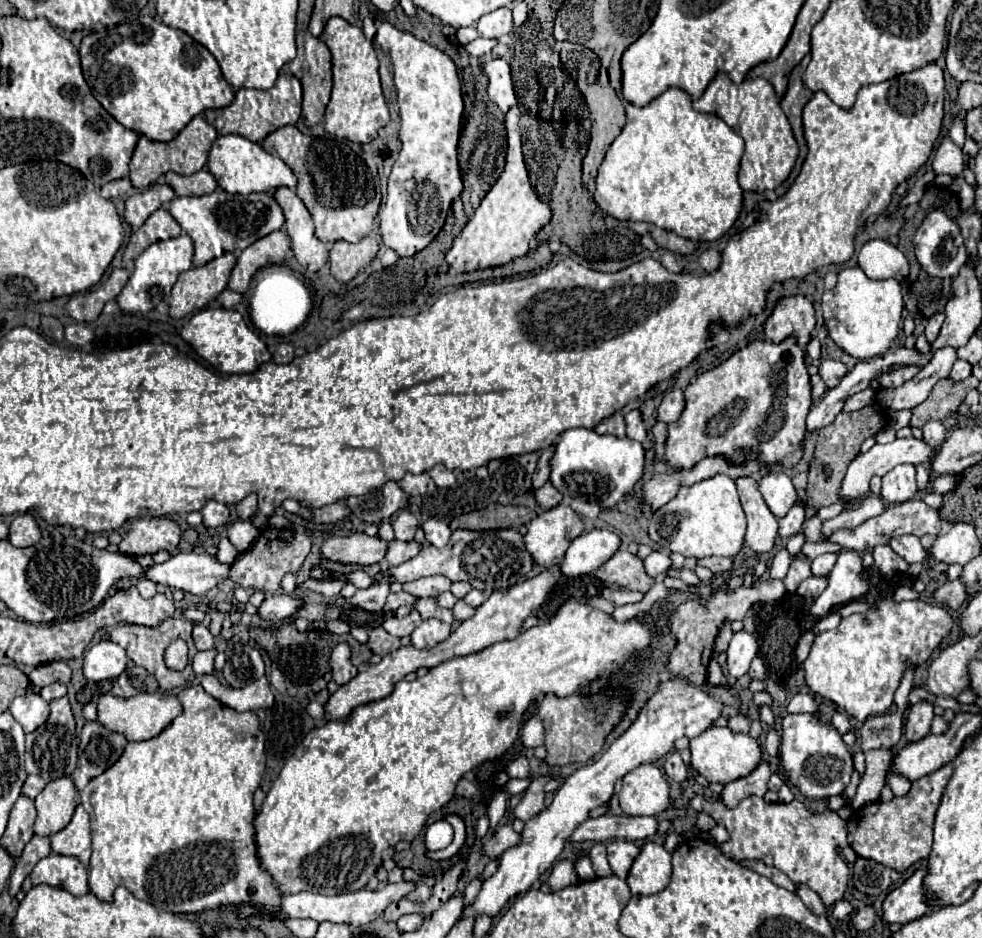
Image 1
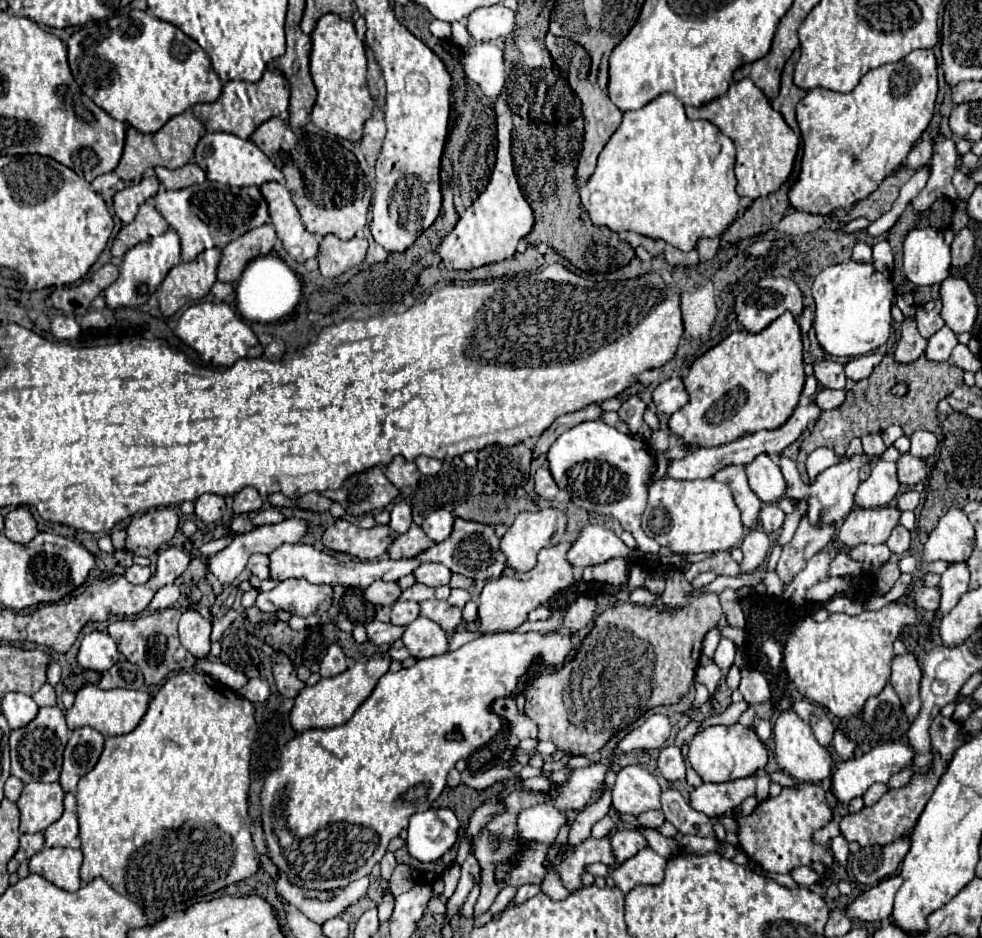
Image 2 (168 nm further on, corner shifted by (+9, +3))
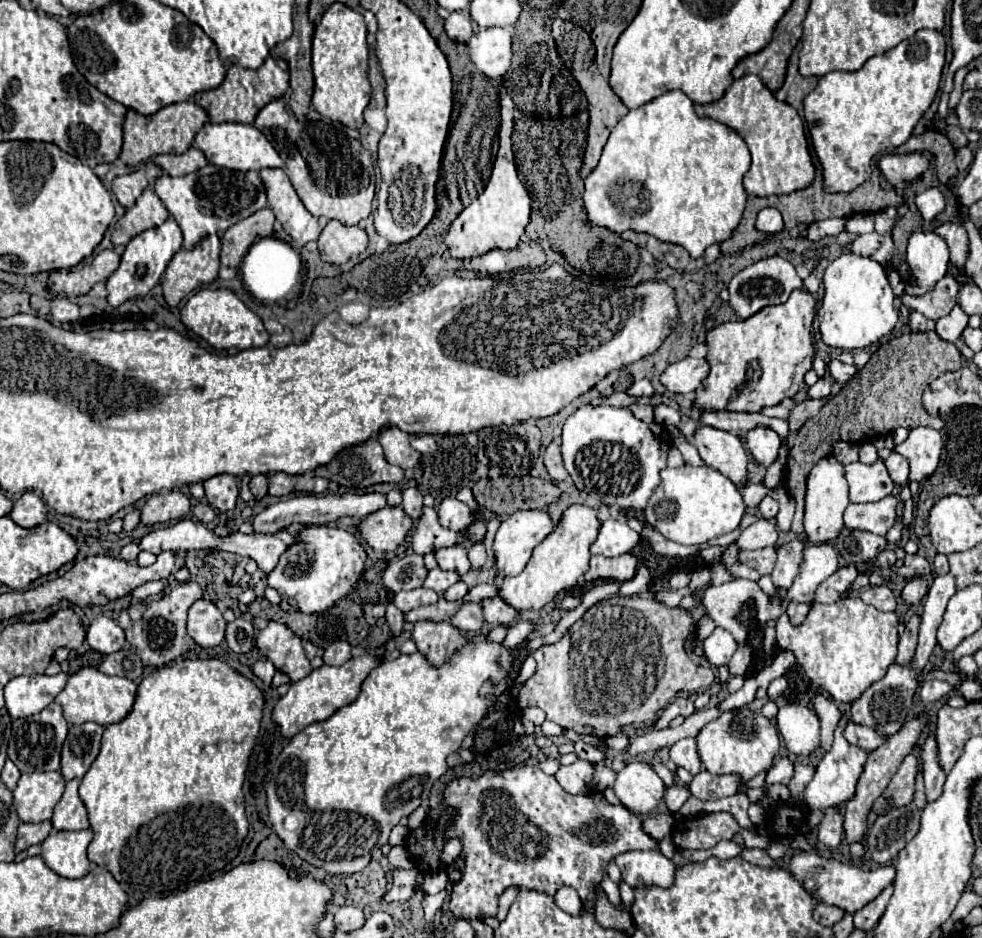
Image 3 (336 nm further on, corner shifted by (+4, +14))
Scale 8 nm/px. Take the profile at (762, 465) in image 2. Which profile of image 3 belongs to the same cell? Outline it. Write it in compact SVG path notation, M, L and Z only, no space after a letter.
M756 426L752 430L748 430L746 434L746 446L750 450L750 454L754 456L754 460L762 466L770 466L776 456L778 456L778 448L780 448L780 436L764 426Z

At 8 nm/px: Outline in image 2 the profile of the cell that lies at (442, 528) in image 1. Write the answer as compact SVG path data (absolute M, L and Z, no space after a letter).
M437 509L429 517L425 517L421 529L425 531L425 535L429 539L439 543L439 541L449 537L449 533L453 529L453 515L449 511L445 511L445 509Z

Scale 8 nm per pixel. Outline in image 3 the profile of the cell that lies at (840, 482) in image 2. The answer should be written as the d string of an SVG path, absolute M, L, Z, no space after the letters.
M826 456L822 462L814 466L814 470L808 476L808 490L806 490L806 512L804 512L804 536L810 544L824 544L834 540L840 530L844 528L842 514L846 506L850 504L848 500L848 484L842 474L844 466L834 458Z

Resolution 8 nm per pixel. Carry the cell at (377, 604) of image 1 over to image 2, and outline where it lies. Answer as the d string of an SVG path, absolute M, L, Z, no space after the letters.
M375 581L363 591L363 599L373 603L373 605L393 605L401 595L401 589L397 583L385 583L385 581Z

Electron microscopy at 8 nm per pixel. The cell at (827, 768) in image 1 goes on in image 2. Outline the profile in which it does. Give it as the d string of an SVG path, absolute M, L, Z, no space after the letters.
M785 711L777 717L773 727L773 739L775 739L775 757L777 765L783 773L793 777L799 783L821 783L831 777L833 773L833 759L827 747L819 745L811 727L797 717L795 711Z

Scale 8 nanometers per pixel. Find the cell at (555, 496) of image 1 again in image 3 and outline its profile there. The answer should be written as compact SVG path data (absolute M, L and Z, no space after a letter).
M554 440L552 444L548 444L546 448L546 454L544 454L544 464L546 464L546 470L550 472L552 480L564 480L568 478L568 472L562 464L562 456L560 456L560 440Z

